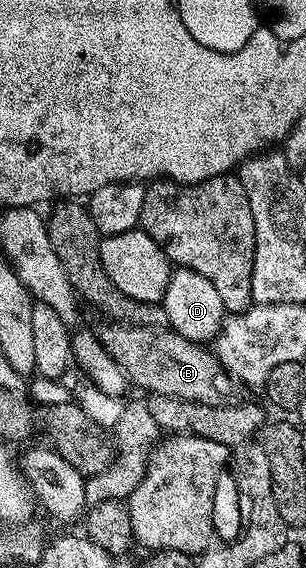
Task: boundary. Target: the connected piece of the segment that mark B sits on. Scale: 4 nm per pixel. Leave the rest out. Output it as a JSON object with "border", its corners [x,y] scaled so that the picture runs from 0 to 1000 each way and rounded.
{"border":[[[359,567],[350,572],[350,577],[317,579],[314,590],[353,623],[402,650],[428,678],[444,676],[493,695],[575,699],[601,706],[654,708],[660,713],[719,715],[748,706],[755,664],[735,655],[696,618],[660,614],[670,611],[657,604],[601,595],[552,574],[422,567]]]}

